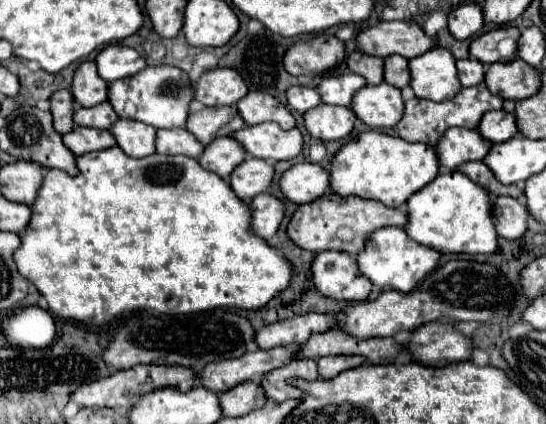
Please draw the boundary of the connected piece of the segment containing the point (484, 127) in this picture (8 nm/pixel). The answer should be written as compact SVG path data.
M506 110L484 114L478 130L482 132L484 138L488 138L494 144L510 140L512 136L520 134L520 130L516 126L516 116L512 112L506 112Z

